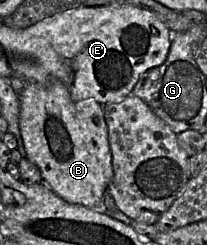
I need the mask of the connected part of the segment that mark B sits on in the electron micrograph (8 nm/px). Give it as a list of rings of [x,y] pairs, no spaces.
[[[55,80],[45,85],[26,82],[18,97],[19,128],[27,159],[39,168],[43,183],[67,203],[87,208],[102,203],[113,178],[103,105],[95,100],[72,100],[67,87]]]

